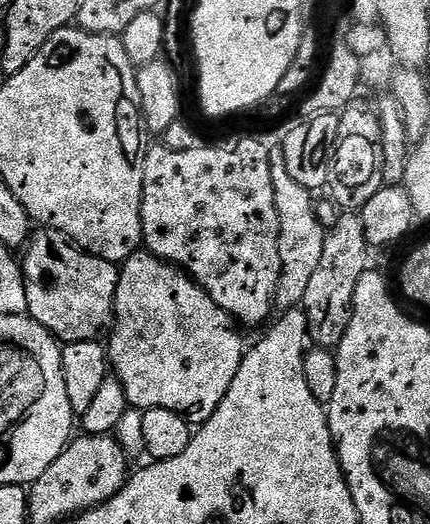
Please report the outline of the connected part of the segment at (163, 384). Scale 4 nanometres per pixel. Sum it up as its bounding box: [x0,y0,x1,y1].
[107,249,247,425]

